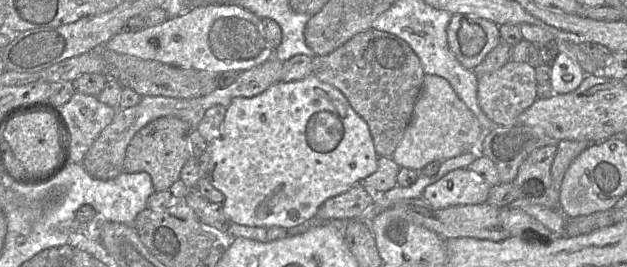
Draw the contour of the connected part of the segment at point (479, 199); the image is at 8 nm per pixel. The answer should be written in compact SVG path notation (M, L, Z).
M469 168L449 172L427 185L422 198L435 209L478 205L488 201L490 186Z

